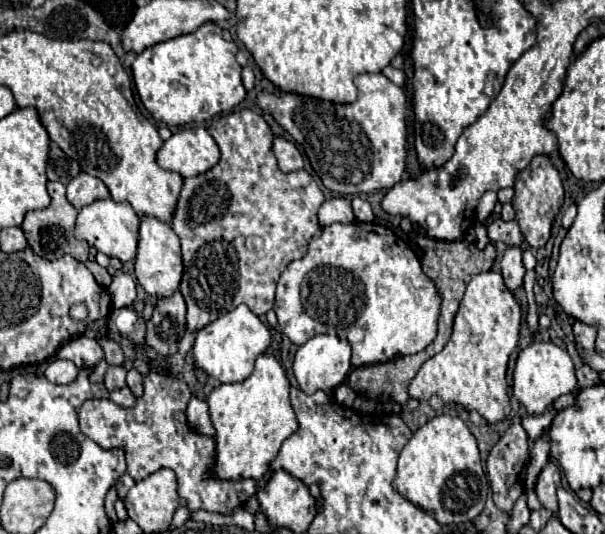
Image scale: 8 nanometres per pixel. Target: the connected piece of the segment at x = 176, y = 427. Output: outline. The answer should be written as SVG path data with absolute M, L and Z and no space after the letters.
M150 370L144 376L144 394L136 398L132 408L124 408L108 398L88 400L80 408L80 430L102 448L122 448L126 452L128 474L140 482L160 468L170 468L178 480L180 506L188 510L206 510L226 514L256 492L256 480L220 480L214 476L216 440L194 432L188 426L186 408L192 398L190 386L174 376Z

